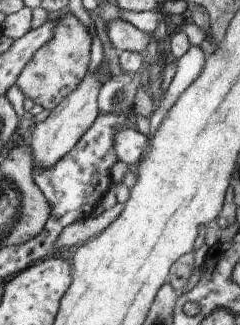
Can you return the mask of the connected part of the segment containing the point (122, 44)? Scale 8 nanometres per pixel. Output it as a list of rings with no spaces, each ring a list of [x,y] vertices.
[[[113,19],[105,24],[106,36],[116,50],[138,52],[144,55],[148,46],[146,33],[122,19]]]

